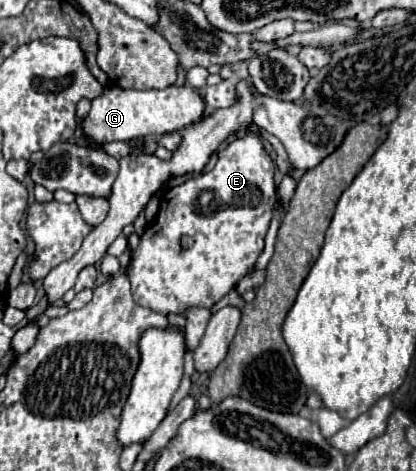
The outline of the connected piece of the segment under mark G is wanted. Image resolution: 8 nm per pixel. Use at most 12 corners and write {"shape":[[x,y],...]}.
{"shape":[[106,85],[82,119],[96,143],[182,131],[204,117],[194,89]]}

